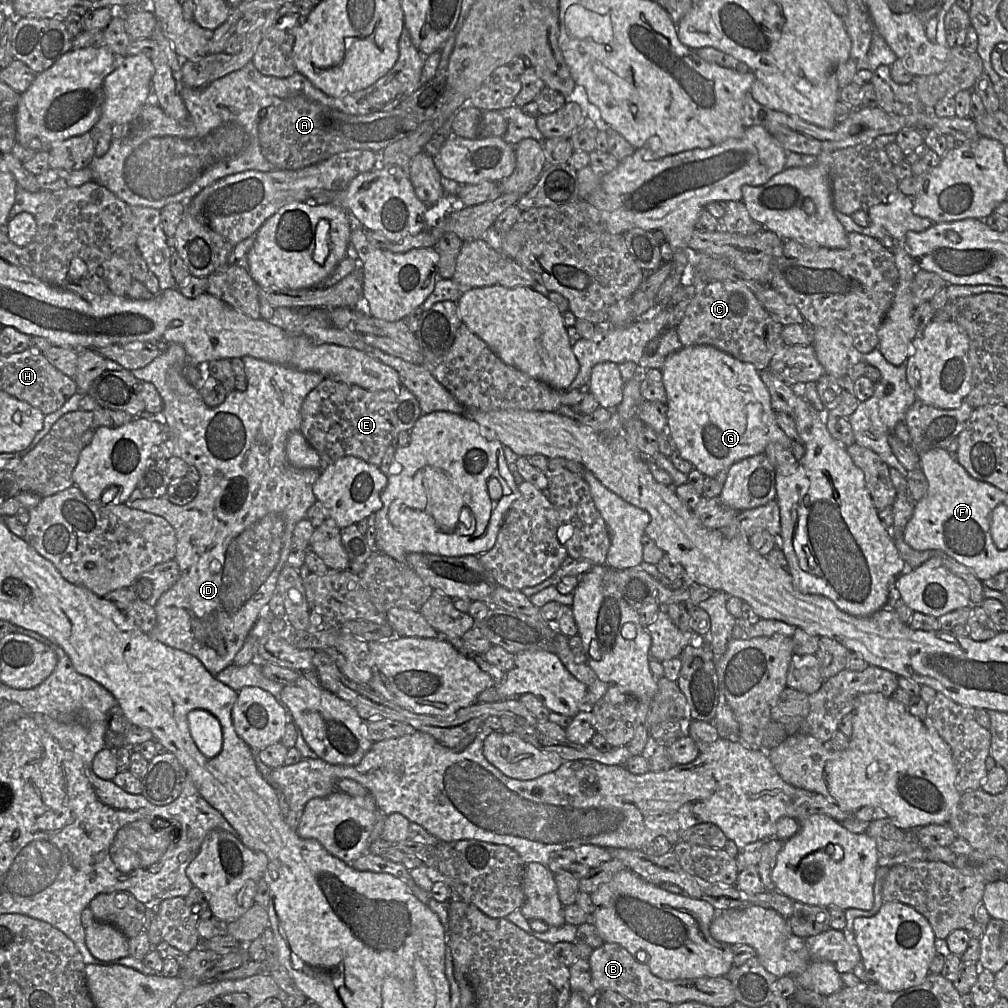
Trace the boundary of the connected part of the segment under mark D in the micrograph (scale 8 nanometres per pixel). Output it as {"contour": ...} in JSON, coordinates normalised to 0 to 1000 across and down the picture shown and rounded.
{"contour":[[[167,341],[166,346],[147,362],[142,365],[130,367],[131,372],[140,379],[152,381],[162,398],[162,407],[160,410],[151,411],[142,408],[131,416],[139,414],[147,418],[165,421],[169,426],[169,434],[162,439],[166,444],[166,447],[170,452],[177,453],[187,461],[192,462],[196,466],[197,477],[195,478],[195,491],[189,498],[184,501],[172,500],[164,492],[159,494],[140,494],[131,498],[126,497],[124,500],[132,505],[160,512],[171,522],[175,530],[175,550],[173,556],[178,562],[179,571],[175,578],[159,592],[154,600],[153,604],[156,609],[156,617],[151,626],[146,630],[165,641],[180,645],[194,652],[209,670],[234,687],[246,681],[257,682],[268,687],[283,702],[285,707],[285,716],[287,717],[291,716],[290,710],[286,706],[286,702],[279,695],[279,686],[282,680],[269,676],[261,670],[259,656],[252,656],[243,661],[234,661],[231,659],[231,655],[236,646],[239,644],[250,621],[256,614],[259,607],[262,607],[262,605],[265,604],[266,597],[268,596],[270,590],[274,587],[277,569],[280,563],[284,561],[287,548],[290,544],[290,531],[293,521],[304,514],[305,506],[314,496],[311,489],[311,480],[316,474],[319,465],[300,465],[290,462],[285,456],[283,443],[286,433],[290,429],[298,428],[299,404],[304,393],[317,381],[321,374],[313,369],[297,368],[286,363],[271,361],[248,353],[243,353],[239,355],[239,357],[243,367],[243,376],[245,379],[244,387],[232,387],[225,390],[223,397],[217,403],[212,405],[208,405],[202,400],[197,388],[182,373],[182,366],[186,362],[189,361],[182,343],[179,341]]]}

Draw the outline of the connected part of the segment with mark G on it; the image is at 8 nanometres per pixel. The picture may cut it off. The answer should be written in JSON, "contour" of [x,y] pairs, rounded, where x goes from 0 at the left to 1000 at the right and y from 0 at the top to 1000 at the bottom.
{"contour":[[[688,342],[662,353],[656,369],[662,390],[663,429],[676,453],[699,472],[710,472],[738,454],[758,449],[766,438],[785,445],[786,437],[773,424],[762,385],[746,360],[735,358],[704,342]]]}

